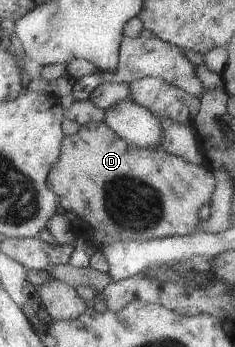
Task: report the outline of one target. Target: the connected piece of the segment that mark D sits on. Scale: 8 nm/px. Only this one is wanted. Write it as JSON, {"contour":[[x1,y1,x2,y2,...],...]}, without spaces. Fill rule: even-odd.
{"contour":[[105,121,88,122,80,126,75,136,66,136,62,156,49,177,50,188,59,196,61,212,74,214,81,222,89,224,95,242,137,241,159,239,195,232,199,221,199,208,212,203,216,188,214,172,208,164,195,165,168,154,161,147,133,146]]}

